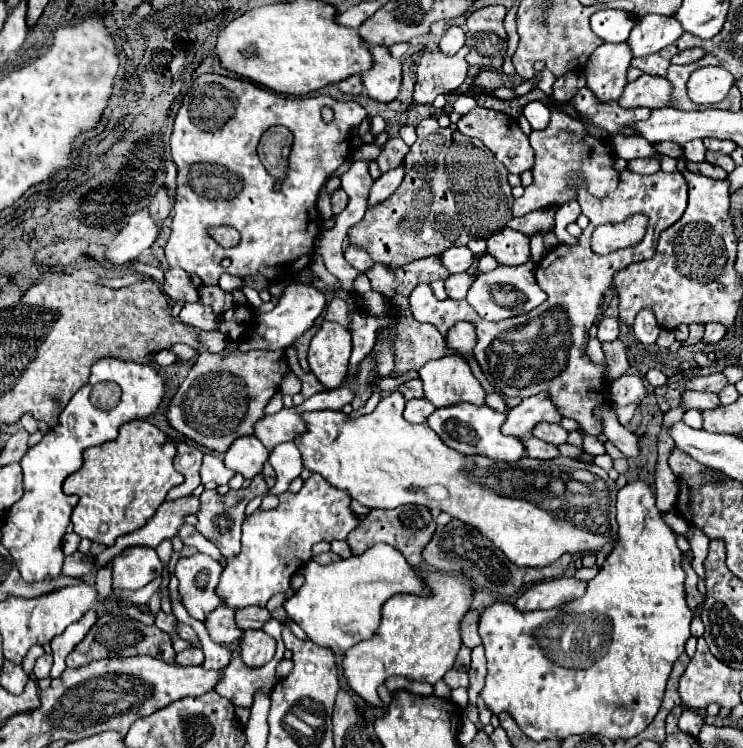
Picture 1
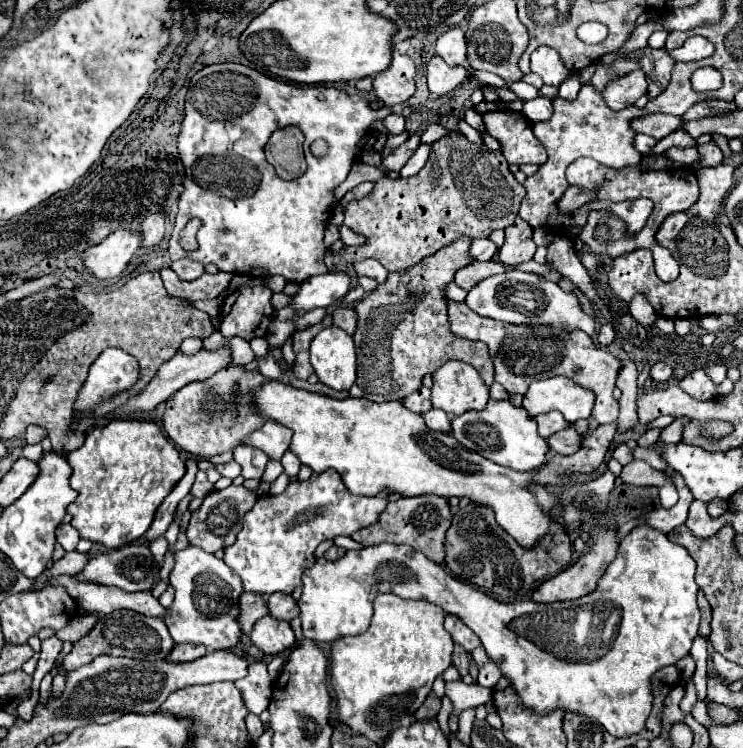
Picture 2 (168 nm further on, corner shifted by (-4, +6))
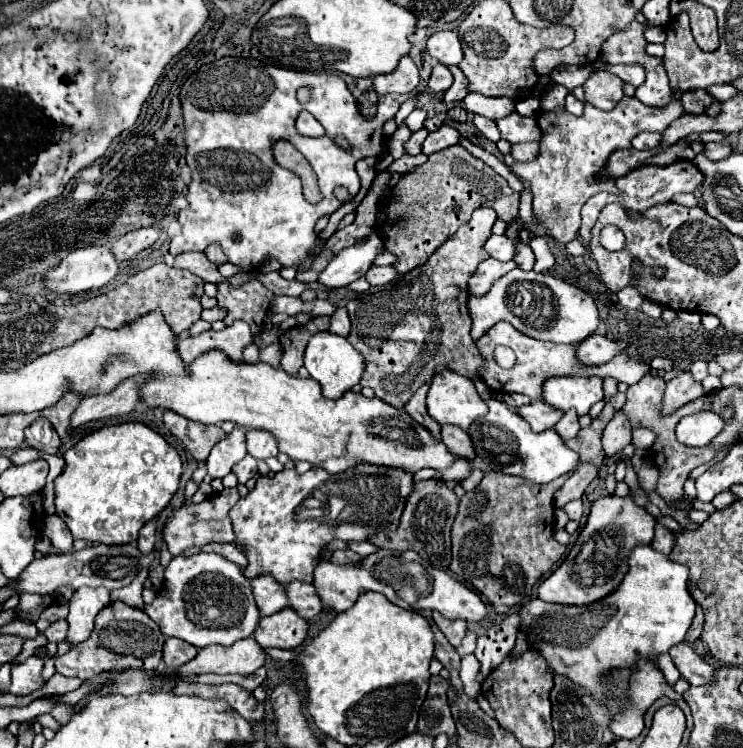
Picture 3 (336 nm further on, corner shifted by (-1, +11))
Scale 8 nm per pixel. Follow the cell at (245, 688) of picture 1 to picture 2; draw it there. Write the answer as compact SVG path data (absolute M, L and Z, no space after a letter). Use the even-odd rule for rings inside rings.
M251 661L247 667L247 677L235 681L235 687L241 691L245 707L261 715L269 701L271 701L271 691L273 691L273 681L267 673L267 661Z

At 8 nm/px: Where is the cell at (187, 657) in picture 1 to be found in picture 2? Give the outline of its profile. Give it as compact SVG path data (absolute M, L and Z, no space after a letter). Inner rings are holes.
M183 643L183 645L175 645L171 655L167 659L175 661L175 663L187 663L187 661L195 661L199 657L203 657L207 653L207 649L203 645L193 645L193 643Z

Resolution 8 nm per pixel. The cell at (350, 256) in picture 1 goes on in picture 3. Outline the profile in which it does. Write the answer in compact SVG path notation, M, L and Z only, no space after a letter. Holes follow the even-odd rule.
M372 266L372 268L366 272L366 280L368 280L372 286L386 286L386 284L390 284L396 276L398 276L398 272L396 272L394 266Z

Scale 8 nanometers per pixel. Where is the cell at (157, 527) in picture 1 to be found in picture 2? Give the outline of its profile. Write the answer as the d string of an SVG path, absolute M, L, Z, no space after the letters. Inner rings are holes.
M71 551L71 553L65 553L63 559L55 561L51 569L47 569L41 577L35 579L35 583L45 583L43 579L45 577L53 577L53 575L63 575L63 573L69 573L69 575L77 575L83 571L83 567L87 565L87 561L91 559L91 553L79 553L79 551Z

